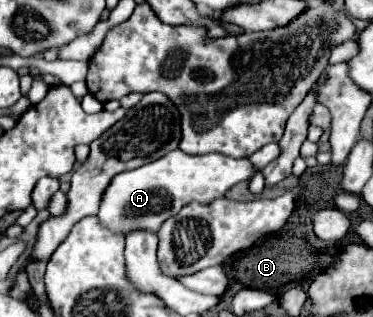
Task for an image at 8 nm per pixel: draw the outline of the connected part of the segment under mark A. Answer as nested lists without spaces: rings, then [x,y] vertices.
[[[173,150],[151,164],[117,174],[103,194],[97,216],[103,226],[113,232],[127,234],[135,228],[159,230],[169,216],[177,214],[189,202],[195,200],[199,204],[211,204],[213,200],[223,198],[235,184],[251,180],[255,172],[257,168],[249,162],[249,158],[231,158],[225,154],[189,156],[181,150]]]

